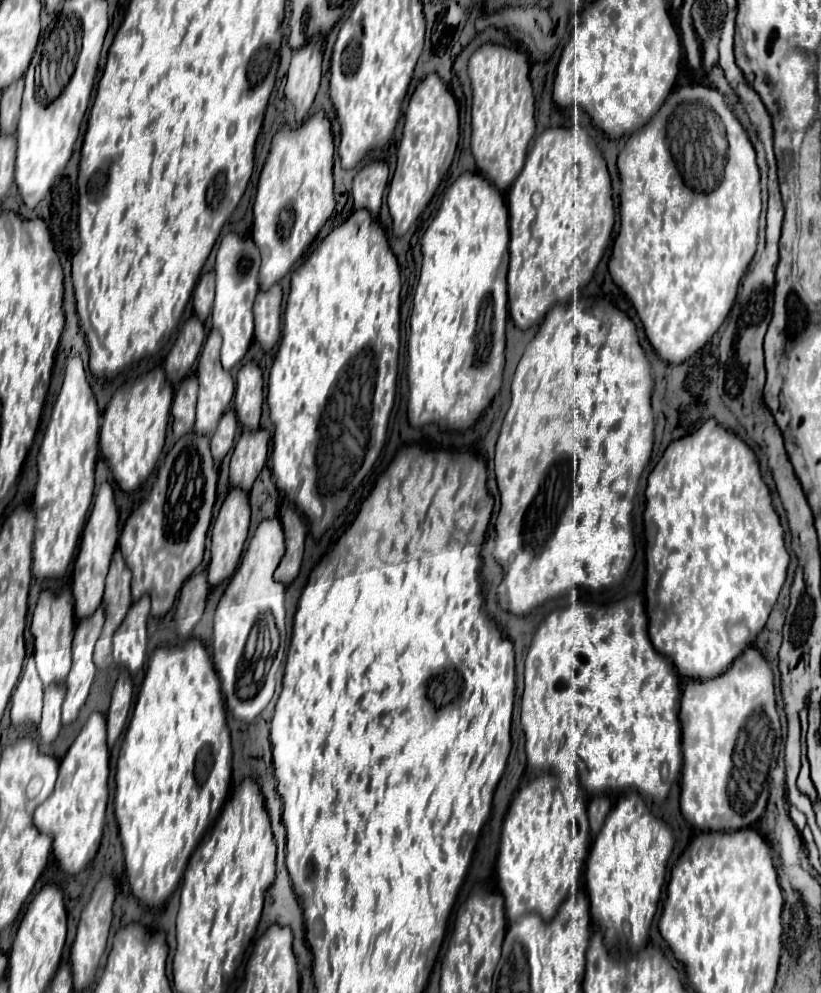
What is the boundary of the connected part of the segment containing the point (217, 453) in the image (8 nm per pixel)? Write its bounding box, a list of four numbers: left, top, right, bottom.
[211,409,237,463]

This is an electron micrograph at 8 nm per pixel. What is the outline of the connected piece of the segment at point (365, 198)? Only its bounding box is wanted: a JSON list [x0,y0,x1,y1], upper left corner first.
[351,161,389,217]

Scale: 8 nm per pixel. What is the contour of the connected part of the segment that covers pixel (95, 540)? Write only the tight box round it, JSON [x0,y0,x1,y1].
[73,483,119,619]

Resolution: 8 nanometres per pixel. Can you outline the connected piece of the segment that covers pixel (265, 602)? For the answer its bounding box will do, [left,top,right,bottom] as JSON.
[211,519,285,721]

